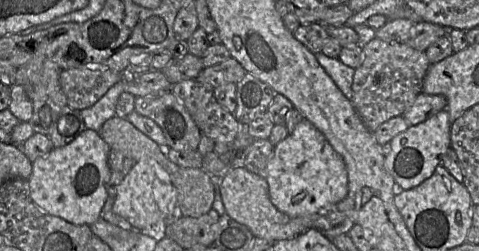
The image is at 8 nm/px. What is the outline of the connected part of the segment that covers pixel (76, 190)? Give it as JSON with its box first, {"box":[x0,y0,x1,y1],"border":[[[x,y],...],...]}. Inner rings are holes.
{"box":[28,128,111,225],"border":[[[86,128],[65,146],[53,148],[48,154],[33,161],[33,170],[28,178],[32,200],[49,214],[58,216],[73,224],[91,225],[101,215],[102,207],[108,197],[106,186],[111,178],[108,156],[110,147],[100,133]]]}

